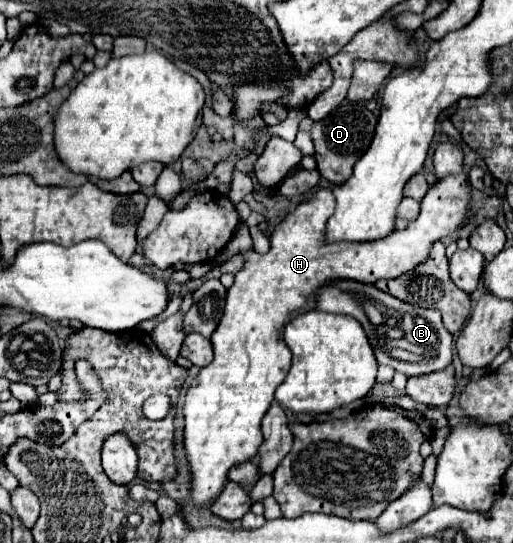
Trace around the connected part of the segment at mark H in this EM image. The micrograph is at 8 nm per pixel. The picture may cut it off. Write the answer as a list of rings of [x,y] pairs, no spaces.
[[[461,161],[461,173],[438,175],[438,182],[435,187],[427,191],[427,195],[421,201],[419,217],[405,231],[393,231],[389,237],[377,241],[365,241],[365,243],[351,243],[351,241],[325,243],[323,241],[325,223],[335,209],[335,197],[329,187],[317,187],[313,189],[309,201],[301,203],[291,215],[287,215],[287,219],[281,225],[275,227],[271,235],[269,253],[265,255],[259,255],[255,251],[243,253],[245,267],[235,275],[235,283],[227,291],[223,317],[215,333],[211,335],[215,359],[209,365],[205,365],[199,371],[199,375],[193,379],[183,405],[183,417],[185,417],[183,447],[191,471],[189,497],[193,505],[201,507],[207,501],[217,499],[227,483],[229,469],[257,455],[263,443],[261,419],[267,413],[273,401],[273,393],[283,383],[291,365],[291,351],[283,343],[283,327],[295,315],[315,309],[315,291],[319,289],[319,285],[325,285],[325,281],[331,279],[355,279],[361,283],[375,283],[377,279],[399,277],[401,273],[411,271],[413,267],[423,263],[429,255],[431,245],[443,239],[445,235],[451,235],[463,223],[467,203],[471,197],[467,187],[467,175],[463,171],[463,161]]]

